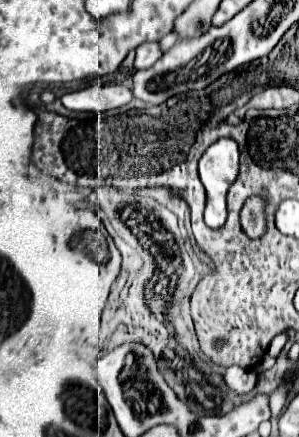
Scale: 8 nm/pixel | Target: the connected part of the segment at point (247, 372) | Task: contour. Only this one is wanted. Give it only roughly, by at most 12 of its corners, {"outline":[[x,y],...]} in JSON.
{"outline":[[226,368],[226,384],[240,394],[257,383],[254,369]]}

